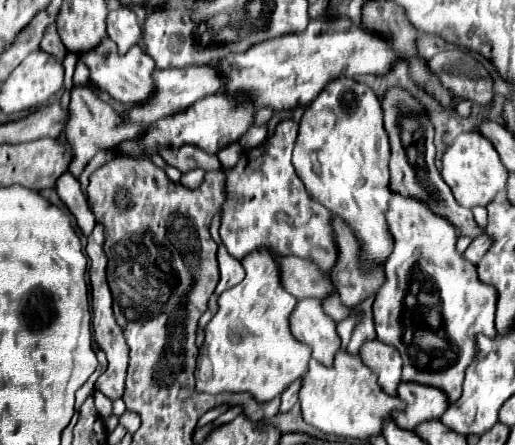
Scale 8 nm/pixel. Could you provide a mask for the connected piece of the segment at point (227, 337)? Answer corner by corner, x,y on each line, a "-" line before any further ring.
254,250
242,260
242,266
246,278
220,294
220,308
206,326
202,356
210,362
210,376
196,378
196,388
206,394
250,392
256,400
266,402
306,374
310,348
290,332
290,314
298,300
282,286
278,256
272,250

